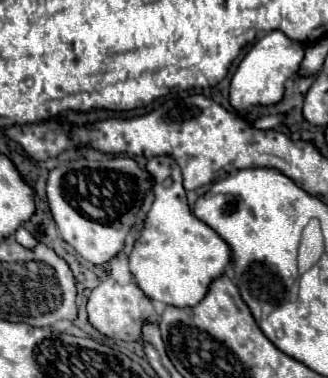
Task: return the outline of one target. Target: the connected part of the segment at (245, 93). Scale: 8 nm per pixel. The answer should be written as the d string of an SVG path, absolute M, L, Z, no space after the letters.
M269 31L265 37L261 37L251 51L245 55L245 59L239 63L229 89L231 105L239 115L245 115L247 107L251 105L273 105L279 103L283 97L285 81L297 75L299 65L303 61L303 47L297 41L291 41L281 31Z

